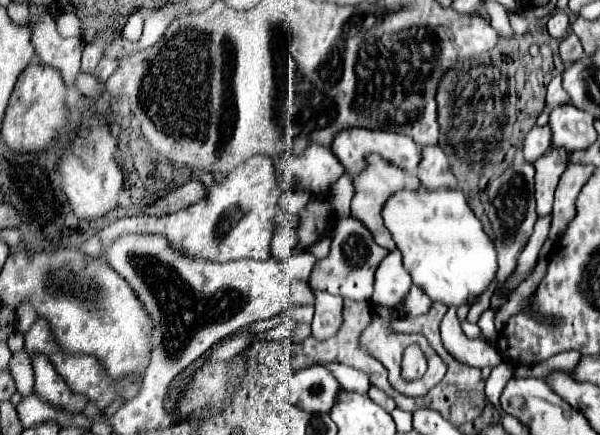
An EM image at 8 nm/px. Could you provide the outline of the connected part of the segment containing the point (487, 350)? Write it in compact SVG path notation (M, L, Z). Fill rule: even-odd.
M453 306L447 310L441 322L441 338L445 348L463 364L485 368L485 366L497 366L501 362L495 346L485 344L485 340L469 340L463 334Z

